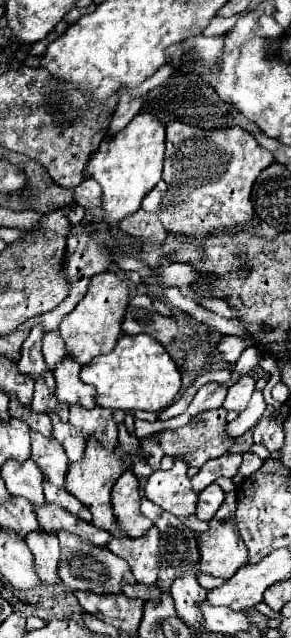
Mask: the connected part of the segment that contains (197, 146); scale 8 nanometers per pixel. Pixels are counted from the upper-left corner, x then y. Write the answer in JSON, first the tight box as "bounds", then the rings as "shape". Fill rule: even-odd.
{"bounds":[142,122,274,266],"shape":[[[166,122],[166,156],[164,156],[164,174],[162,174],[162,180],[152,188],[152,192],[142,200],[142,210],[158,214],[158,218],[162,220],[162,224],[164,224],[164,228],[166,228],[168,234],[174,234],[174,232],[170,232],[170,230],[194,230],[194,232],[182,232],[182,234],[188,236],[190,240],[182,242],[180,248],[178,248],[178,252],[170,254],[170,260],[174,260],[174,262],[184,262],[184,264],[190,264],[190,266],[198,266],[200,260],[204,260],[204,246],[202,246],[202,244],[204,244],[208,238],[212,238],[212,234],[226,232],[226,230],[234,230],[234,228],[240,228],[240,226],[244,226],[246,222],[250,222],[250,220],[254,218],[254,210],[252,210],[252,204],[250,204],[250,190],[252,190],[252,184],[254,184],[254,180],[258,178],[258,174],[260,174],[264,168],[268,168],[272,162],[274,162],[274,156],[272,156],[268,150],[264,150],[262,146],[258,146],[256,140],[254,140],[244,128],[232,126],[232,128],[204,130],[204,128],[194,128],[194,126],[188,126],[188,124],[182,124],[182,122]]]}

